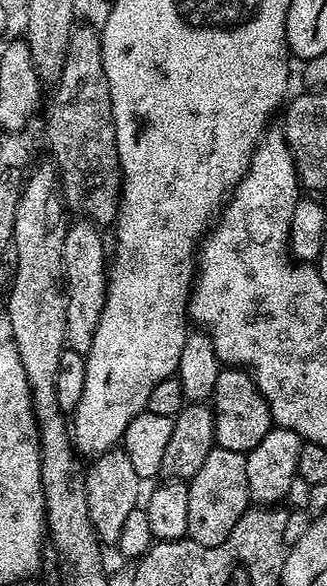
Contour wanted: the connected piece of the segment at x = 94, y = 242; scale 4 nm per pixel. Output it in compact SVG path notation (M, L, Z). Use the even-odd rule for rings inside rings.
M83 218L69 223L64 239L62 258L64 259L64 288L68 292L66 302L66 344L76 352L87 354L94 342L94 330L98 330L98 318L108 297L108 274L106 252L101 229L90 220Z

